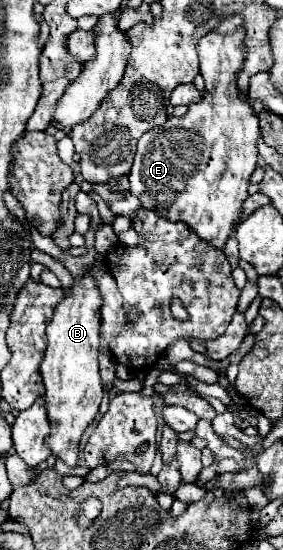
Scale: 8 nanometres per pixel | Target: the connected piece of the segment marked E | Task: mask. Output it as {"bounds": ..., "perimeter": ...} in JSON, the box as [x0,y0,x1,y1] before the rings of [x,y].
{"bounds":[129,17,259,249],"perimeter":[[[227,17],[217,27],[215,33],[207,33],[199,39],[197,51],[201,61],[201,75],[205,79],[207,95],[199,105],[191,105],[183,117],[169,117],[163,125],[147,131],[137,145],[135,163],[129,173],[131,193],[141,199],[143,207],[157,213],[169,221],[183,221],[201,239],[213,243],[213,247],[223,249],[229,239],[233,225],[239,221],[241,205],[249,197],[249,177],[255,171],[257,161],[257,137],[259,119],[253,115],[251,105],[247,105],[237,93],[237,71],[243,67],[243,35],[241,17]]]}

